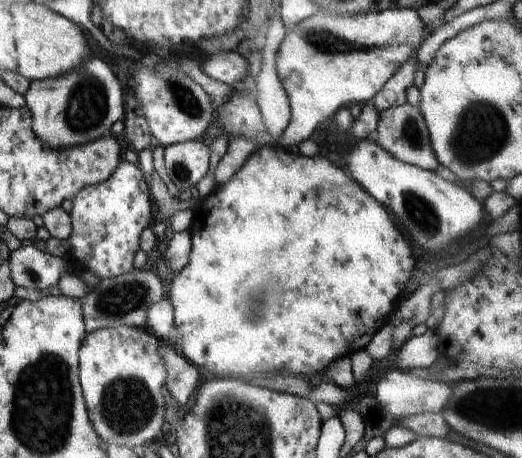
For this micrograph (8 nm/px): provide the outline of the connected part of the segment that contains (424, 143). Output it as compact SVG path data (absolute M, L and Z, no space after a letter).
M408 102L398 107L381 110L377 129L371 137L383 150L407 164L417 165L428 171L436 171L440 164L431 148L430 136L423 115L418 108L411 106Z

